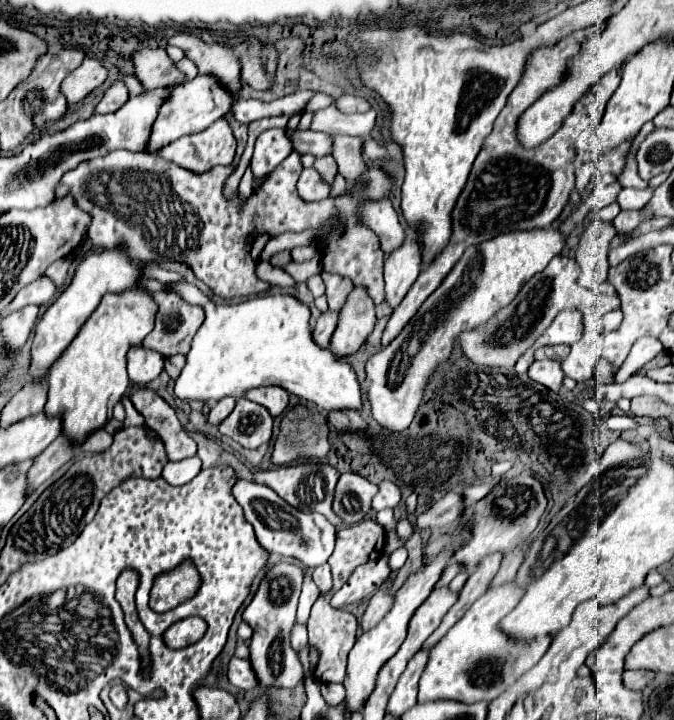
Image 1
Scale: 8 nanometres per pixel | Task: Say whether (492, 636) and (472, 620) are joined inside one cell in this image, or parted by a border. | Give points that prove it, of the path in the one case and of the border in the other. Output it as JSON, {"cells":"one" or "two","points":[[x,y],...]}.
{"cells":"one","points":[[472,637]]}

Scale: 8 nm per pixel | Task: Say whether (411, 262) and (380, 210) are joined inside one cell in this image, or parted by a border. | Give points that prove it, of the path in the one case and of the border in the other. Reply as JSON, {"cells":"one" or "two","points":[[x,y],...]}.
{"cells":"two","points":[[386,256],[391,255],[393,251],[396,251],[406,241],[407,227]]}

